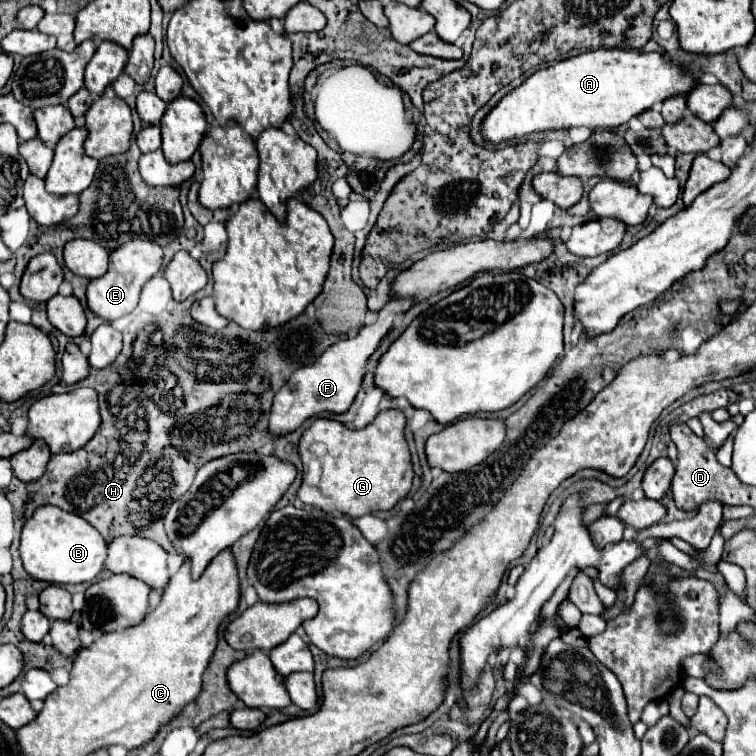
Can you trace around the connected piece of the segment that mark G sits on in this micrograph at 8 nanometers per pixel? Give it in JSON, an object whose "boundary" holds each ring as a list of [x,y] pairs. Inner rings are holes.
{"boundary":[[[385,410],[363,430],[349,430],[337,420],[317,418],[299,440],[303,462],[303,484],[297,498],[303,504],[325,512],[337,510],[343,516],[359,518],[377,510],[391,510],[407,496],[413,482],[411,454],[405,442],[405,416],[399,410]],[[313,460],[321,464],[321,476],[313,484]]]}

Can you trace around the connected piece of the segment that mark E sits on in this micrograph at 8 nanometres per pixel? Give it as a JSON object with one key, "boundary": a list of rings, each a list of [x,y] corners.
{"boundary":[[[131,240],[123,246],[119,246],[115,252],[111,252],[111,262],[109,270],[105,276],[95,278],[87,286],[87,306],[93,310],[97,316],[105,320],[117,320],[121,316],[127,316],[135,310],[139,302],[141,288],[149,278],[153,278],[163,262],[163,250],[159,244],[151,240]]]}

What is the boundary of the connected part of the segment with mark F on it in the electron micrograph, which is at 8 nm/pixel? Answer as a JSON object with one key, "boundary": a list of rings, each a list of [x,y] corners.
{"boundary":[[[393,298],[389,300],[379,312],[377,320],[369,326],[363,326],[361,332],[355,338],[343,338],[329,346],[313,364],[301,366],[293,372],[293,376],[287,380],[287,384],[275,394],[271,414],[269,414],[269,434],[275,438],[287,436],[293,430],[297,430],[307,418],[319,416],[323,412],[331,414],[343,414],[349,410],[353,398],[359,392],[361,380],[365,376],[365,366],[371,358],[371,354],[377,350],[381,338],[391,330],[393,320],[397,314],[407,312],[415,304],[415,298]]]}

